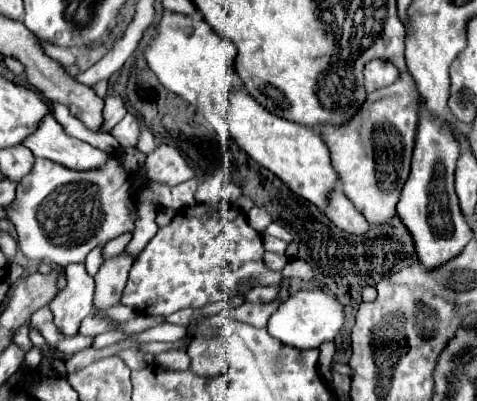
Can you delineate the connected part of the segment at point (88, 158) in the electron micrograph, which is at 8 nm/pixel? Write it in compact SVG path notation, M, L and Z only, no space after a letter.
M46 114L40 120L40 126L22 140L22 146L36 154L36 158L46 158L72 170L94 170L108 158L106 152L66 136L64 128L54 120L52 114Z

